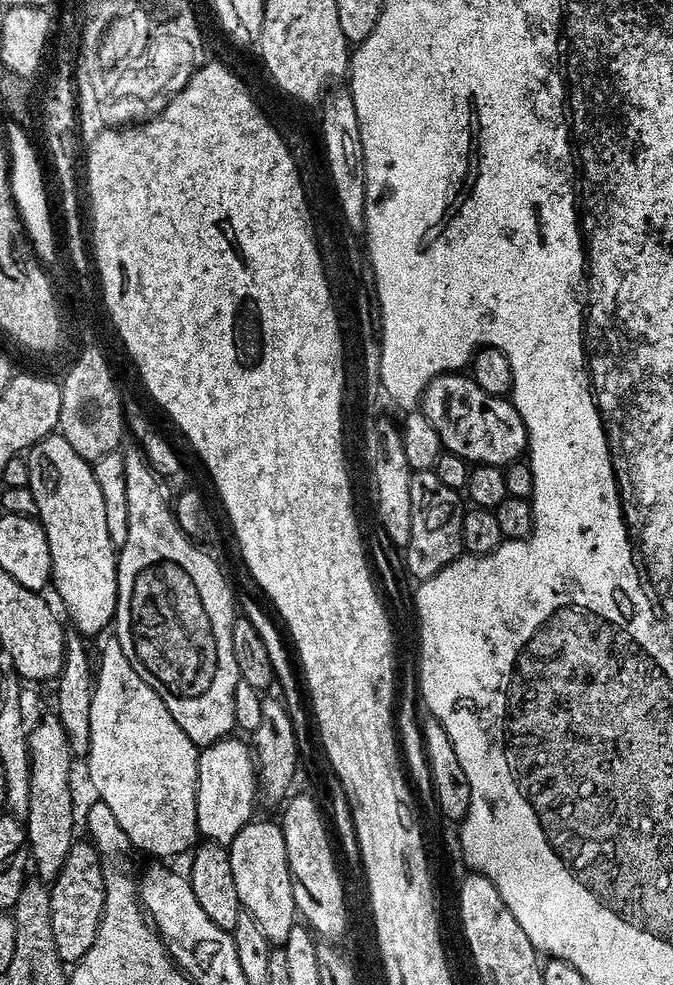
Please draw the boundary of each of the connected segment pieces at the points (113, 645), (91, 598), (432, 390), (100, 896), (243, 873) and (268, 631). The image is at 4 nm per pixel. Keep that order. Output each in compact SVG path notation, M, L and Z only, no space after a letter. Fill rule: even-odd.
M115 634L105 635L103 640L100 660L98 656L98 667L94 672L94 687L90 702L90 746L86 757L88 780L92 783L98 799L110 806L111 813L125 831L128 843L133 849L141 848L142 851L149 852L152 858L176 856L184 851L187 853L193 847L192 839L197 839L198 836L196 830L198 746L193 740L186 738L182 726L174 722L162 698L158 698L158 694L150 690L150 686L146 686L146 682L142 682L138 674L134 674L134 666L130 666L126 654L122 654L122 646Z
M61 434L38 441L26 459L30 466L27 488L34 494L36 516L46 530L46 542L50 546L51 587L56 587L76 627L73 629L85 638L99 637L105 631L103 628L116 618L118 548L110 538L110 530L106 530L106 505L92 473L92 464L79 457Z
M463 371L435 376L426 386L418 408L430 418L443 451L458 454L469 465L489 464L503 470L517 463L528 451L528 431L511 399L486 394Z
M77 839L70 846L66 862L62 862L62 870L50 884L54 943L58 948L58 956L68 966L75 965L76 961L84 957L86 950L94 946L94 938L98 934L102 918L106 868L105 865L100 865L102 856L96 845L84 840Z
M253 819L245 828L238 830L227 850L230 870L234 870L234 890L238 890L241 909L258 921L258 927L262 929L262 934L266 934L269 945L282 946L291 928L298 924L283 827L268 820Z
M237 591L235 593L234 599L238 605L239 615L243 617L243 619L248 620L250 626L254 626L254 630L258 630L258 635L261 636L263 644L266 645L266 650L270 654L270 666L274 666L274 674L276 675L275 683L278 685L278 688L280 684L281 693L279 692L279 695L284 701L286 710L290 714L290 722L294 726L294 738L296 739L296 745L300 751L300 759L305 765L309 764L310 767L316 768L319 766L320 760L322 764L322 745L312 709L309 701L306 699L306 688L302 683L301 673L294 663L293 653L286 643L286 636L282 631L281 625L277 623L273 613L269 611L267 607L264 609L263 606L256 601L257 593L255 591L252 592ZM271 615L274 621L272 621ZM284 640L286 645L284 645Z

